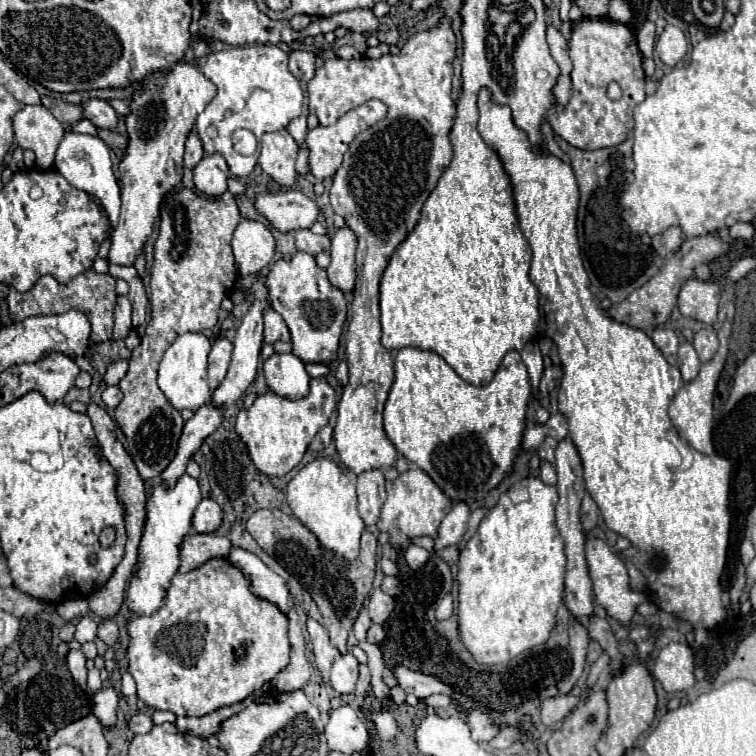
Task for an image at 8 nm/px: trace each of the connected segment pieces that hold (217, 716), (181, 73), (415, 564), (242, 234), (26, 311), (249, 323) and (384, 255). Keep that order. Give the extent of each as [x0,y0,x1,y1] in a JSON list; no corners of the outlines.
[[176,697,254,739],[108,63,214,265],[404,545,430,569],[232,219,274,275],[8,269,116,345],[212,299,270,407],[308,17,456,473]]

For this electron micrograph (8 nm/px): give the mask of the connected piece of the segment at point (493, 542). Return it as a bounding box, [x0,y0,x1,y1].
[458,477,566,663]

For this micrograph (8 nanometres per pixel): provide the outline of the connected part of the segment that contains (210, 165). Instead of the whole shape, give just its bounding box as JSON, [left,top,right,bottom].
[194,155,228,197]

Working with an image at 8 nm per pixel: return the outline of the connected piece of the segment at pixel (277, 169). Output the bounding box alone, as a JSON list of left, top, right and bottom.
[260,129,298,187]

